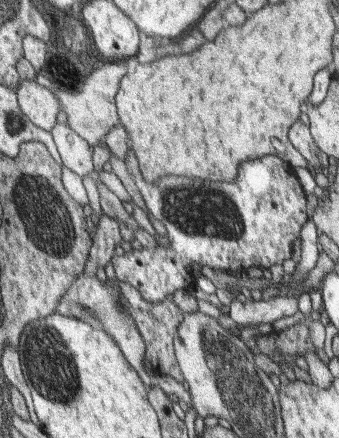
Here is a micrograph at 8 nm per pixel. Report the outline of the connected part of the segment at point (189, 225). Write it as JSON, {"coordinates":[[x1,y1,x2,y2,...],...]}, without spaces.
{"coordinates":[[134,148,128,149,126,164,151,215,164,224,170,241,170,247,159,245,156,249,137,245,132,253,114,253,111,259,117,280,134,286,146,302,160,302,165,300,166,296,174,297,176,292,184,292,185,289,195,287,192,264,230,272,246,271,252,266,258,266,263,270,277,264,282,265,282,262,288,260,292,254,292,242,299,237,303,224,308,222,306,196,302,192,302,186,298,184,298,178,287,161,281,157,268,155,240,163,239,175,232,182,168,174,152,184,143,176,142,171,137,169,139,161]]}

